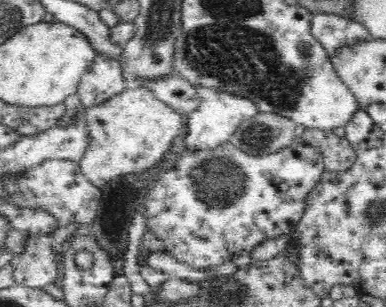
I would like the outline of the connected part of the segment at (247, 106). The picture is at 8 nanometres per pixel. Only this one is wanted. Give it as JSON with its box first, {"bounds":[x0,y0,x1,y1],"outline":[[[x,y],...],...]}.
{"bounds":[184,82,260,146],"outline":[[[195,82],[191,87],[194,88],[195,102],[193,110],[188,113],[188,132],[184,138],[188,146],[214,146],[215,143],[227,142],[243,118],[260,111],[260,105],[249,96],[225,91],[220,86],[205,86],[203,82]]]}

